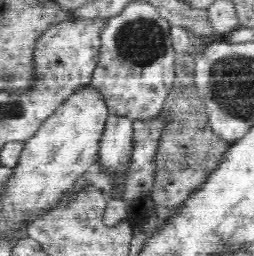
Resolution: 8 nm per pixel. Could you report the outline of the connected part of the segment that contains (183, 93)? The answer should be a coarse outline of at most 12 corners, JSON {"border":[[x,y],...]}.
{"border":[[192,51],[178,54],[156,154],[158,229],[231,147],[210,127]]}

